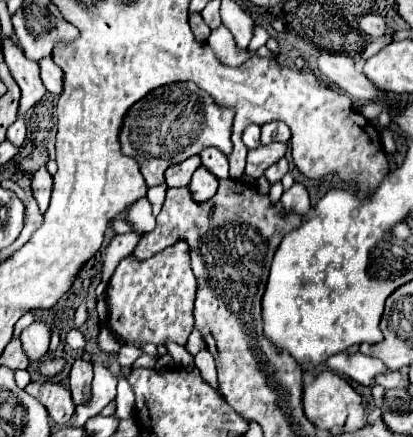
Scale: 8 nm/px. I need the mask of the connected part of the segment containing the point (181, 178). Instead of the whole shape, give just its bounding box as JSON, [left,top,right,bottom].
[165,155,201,187]

